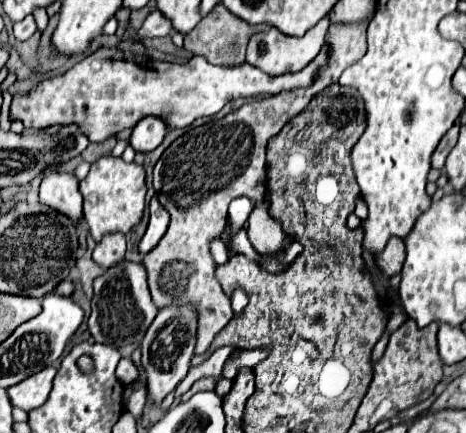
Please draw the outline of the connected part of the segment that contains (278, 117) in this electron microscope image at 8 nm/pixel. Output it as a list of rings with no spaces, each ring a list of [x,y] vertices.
[[[367,21],[353,25],[331,25],[327,43],[331,47],[329,65],[319,71],[315,83],[307,89],[283,91],[261,101],[247,103],[223,119],[209,121],[201,127],[195,127],[175,139],[153,169],[153,187],[157,191],[159,203],[169,211],[171,223],[163,241],[151,253],[145,255],[143,263],[147,267],[149,291],[157,309],[167,305],[191,305],[198,314],[195,355],[207,351],[215,335],[227,325],[233,316],[231,301],[223,293],[219,281],[215,279],[215,261],[209,253],[209,239],[221,235],[225,225],[225,215],[229,201],[233,197],[247,195],[253,203],[253,211],[248,218],[248,238],[257,253],[263,255],[261,267],[271,273],[280,273],[287,264],[275,261],[275,253],[283,243],[287,247],[287,235],[281,229],[281,223],[271,219],[269,205],[265,201],[267,193],[267,169],[265,169],[265,145],[267,139],[277,135],[287,121],[303,111],[309,101],[323,91],[327,85],[335,83],[343,69],[359,61],[367,51],[365,41]]]

